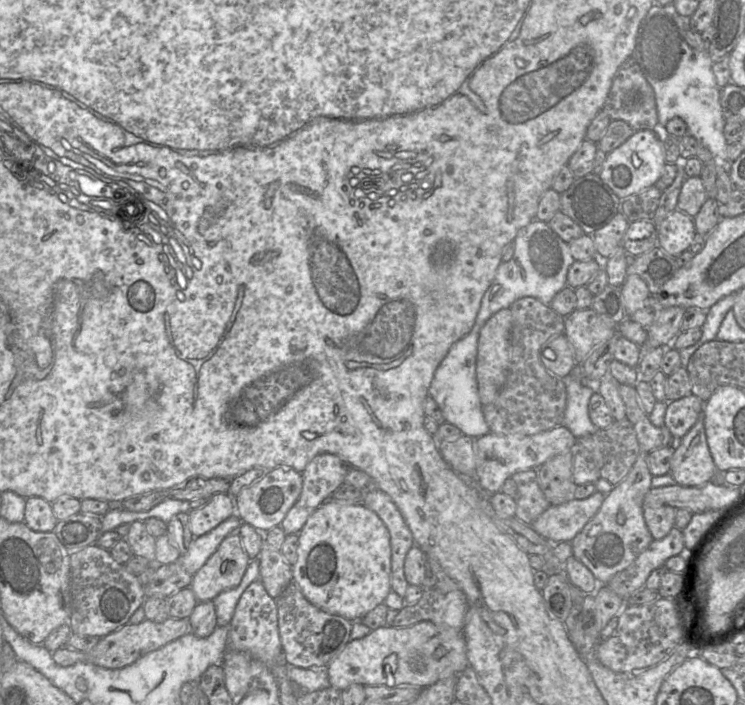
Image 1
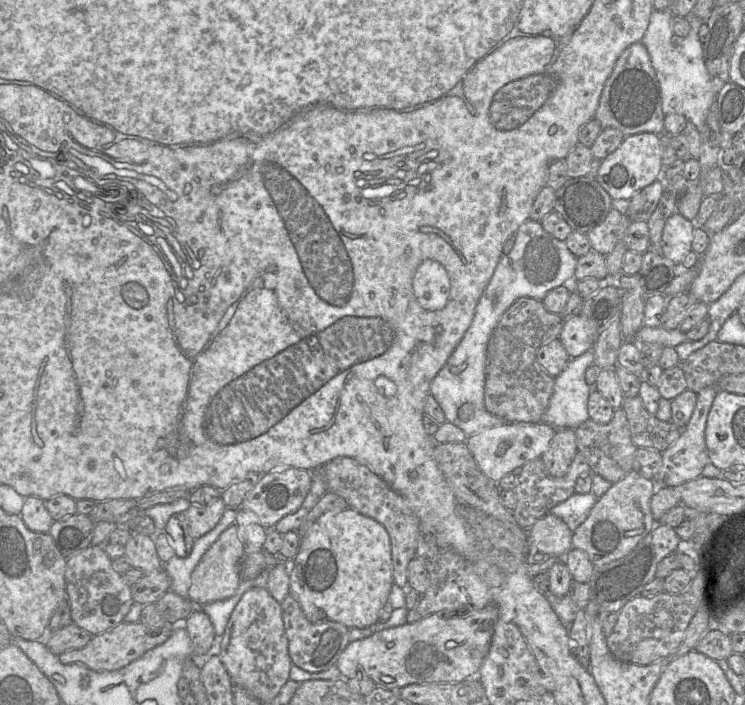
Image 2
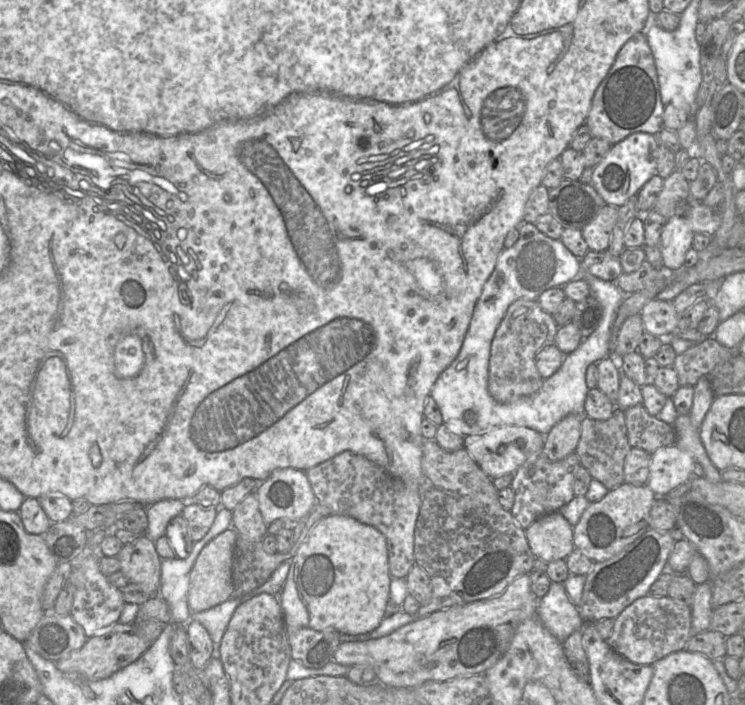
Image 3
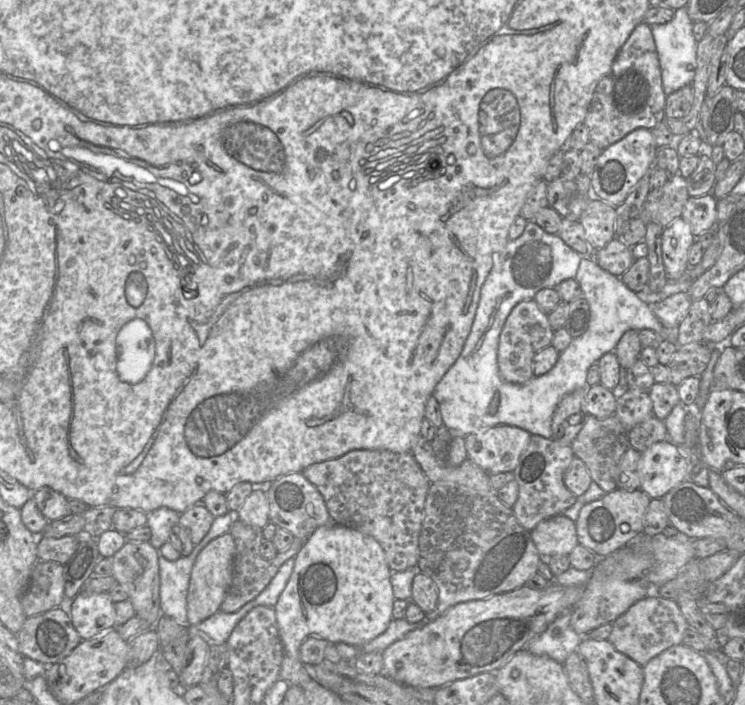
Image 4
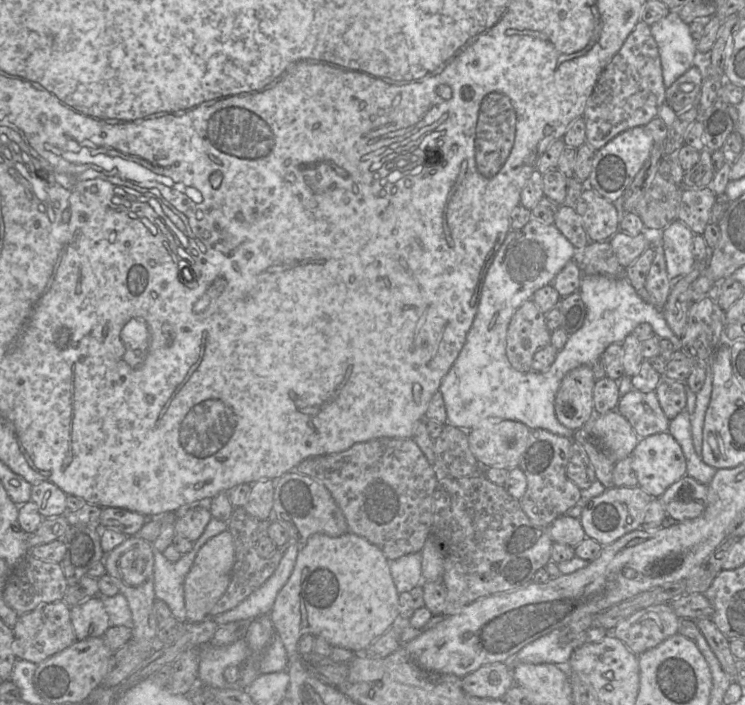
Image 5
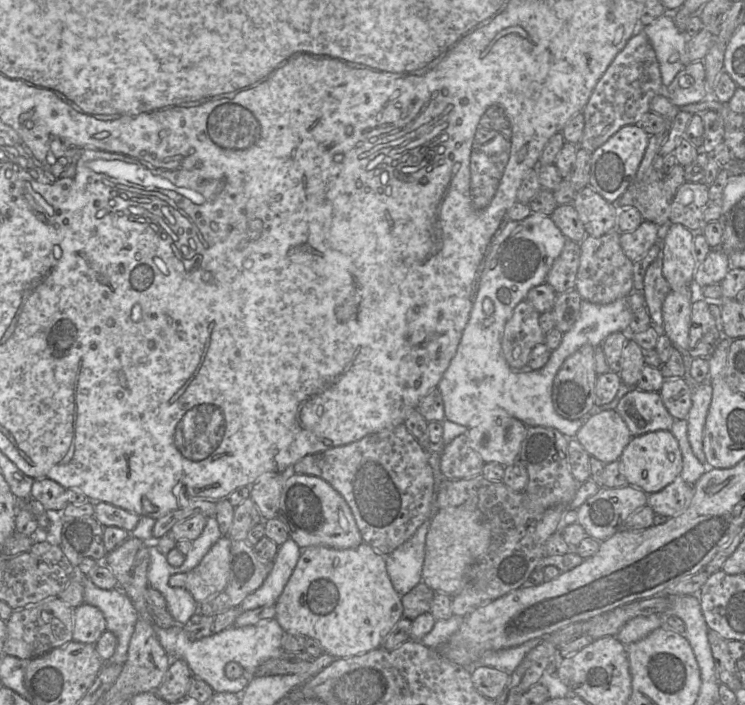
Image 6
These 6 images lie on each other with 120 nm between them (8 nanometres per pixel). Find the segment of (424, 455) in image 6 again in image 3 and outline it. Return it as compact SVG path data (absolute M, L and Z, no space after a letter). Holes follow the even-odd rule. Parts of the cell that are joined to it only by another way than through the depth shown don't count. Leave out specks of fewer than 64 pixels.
M349 451L340 453L305 473L318 502L327 506L332 514L350 516L375 527L384 535L388 548L390 575L392 578L405 579L415 564L414 531L422 504L422 488L419 488L418 484L406 484L364 456Z

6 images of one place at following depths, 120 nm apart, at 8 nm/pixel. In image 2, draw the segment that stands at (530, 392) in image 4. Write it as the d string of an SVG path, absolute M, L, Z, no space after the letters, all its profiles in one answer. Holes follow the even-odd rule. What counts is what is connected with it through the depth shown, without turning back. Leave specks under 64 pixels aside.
M526 220L515 232L516 240L512 250L502 255L495 271L481 295L475 309L473 320L463 335L462 339L449 356L442 368L436 373L430 386L430 394L442 408L446 421L460 428L467 437L480 433L484 430L504 425L508 422L489 413L484 406L484 388L488 356L488 344L503 313L519 298L530 297L542 300L552 289L561 285L571 285L574 282L574 272L577 258L566 246L565 241L558 240L545 231L540 221ZM590 349L578 357L571 358L564 370L555 377L554 389L542 422L556 429L576 429L589 419L588 398L594 389L585 381L586 369L594 363L594 352ZM469 403L474 407L473 415L467 420L458 418L458 409Z

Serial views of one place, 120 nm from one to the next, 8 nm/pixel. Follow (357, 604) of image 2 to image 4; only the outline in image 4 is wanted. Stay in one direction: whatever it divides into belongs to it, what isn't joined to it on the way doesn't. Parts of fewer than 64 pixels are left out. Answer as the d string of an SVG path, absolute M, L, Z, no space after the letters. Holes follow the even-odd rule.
M335 523L318 527L295 556L291 576L274 606L285 654L301 661L300 646L311 635L317 635L331 644L347 643L361 647L384 633L393 619L395 597L391 574L386 554L373 537Z

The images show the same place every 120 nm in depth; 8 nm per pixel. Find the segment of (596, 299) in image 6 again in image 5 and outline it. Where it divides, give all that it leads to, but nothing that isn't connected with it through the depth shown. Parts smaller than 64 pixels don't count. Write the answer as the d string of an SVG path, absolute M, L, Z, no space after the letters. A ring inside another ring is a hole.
M609 241L589 242L582 250L578 250L576 258L583 274L602 274L612 277L624 276L624 268Z

